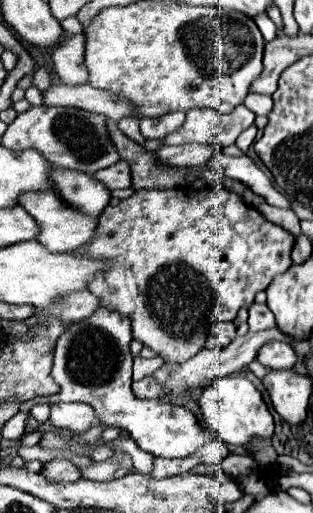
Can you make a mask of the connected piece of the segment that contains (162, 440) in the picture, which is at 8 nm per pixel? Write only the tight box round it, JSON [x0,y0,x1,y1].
[31,306,205,458]

